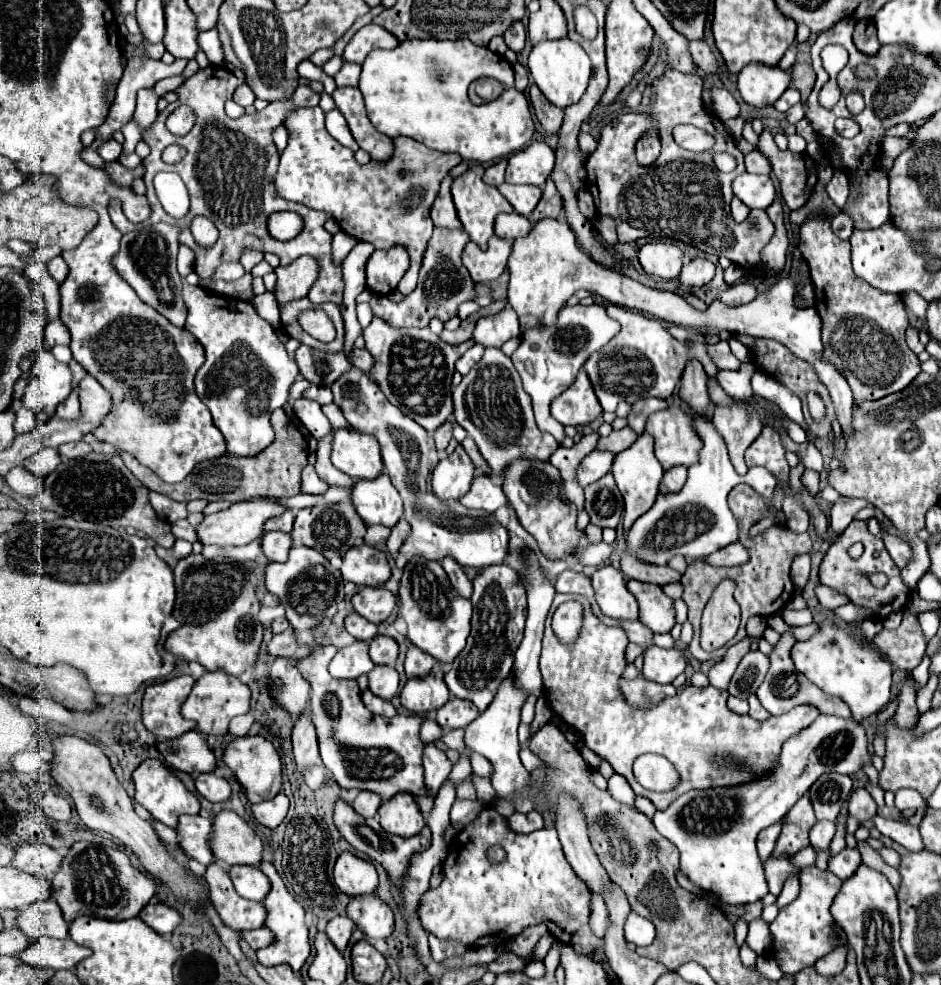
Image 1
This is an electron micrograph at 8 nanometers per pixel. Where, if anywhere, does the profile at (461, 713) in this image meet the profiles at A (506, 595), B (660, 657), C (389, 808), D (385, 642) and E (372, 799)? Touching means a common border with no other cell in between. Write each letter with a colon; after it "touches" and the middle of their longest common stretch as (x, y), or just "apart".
A: touches (469, 701)
B: apart
C: apart
D: apart
E: apart

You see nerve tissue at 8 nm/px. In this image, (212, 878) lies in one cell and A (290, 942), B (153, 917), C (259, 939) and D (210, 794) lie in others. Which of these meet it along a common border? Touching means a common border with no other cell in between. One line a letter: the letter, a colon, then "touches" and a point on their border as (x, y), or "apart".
A: touches (266, 912)
B: apart
C: touches (253, 929)
D: apart

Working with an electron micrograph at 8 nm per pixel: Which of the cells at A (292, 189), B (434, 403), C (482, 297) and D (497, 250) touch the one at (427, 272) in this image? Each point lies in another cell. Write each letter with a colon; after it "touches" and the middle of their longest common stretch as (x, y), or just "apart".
A: touches (420, 262)
B: touches (398, 327)
C: touches (474, 291)
D: touches (464, 265)

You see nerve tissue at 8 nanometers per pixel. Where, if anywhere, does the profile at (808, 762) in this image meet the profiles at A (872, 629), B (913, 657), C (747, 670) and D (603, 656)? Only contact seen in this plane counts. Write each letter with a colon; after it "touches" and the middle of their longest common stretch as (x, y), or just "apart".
A: apart
B: apart
C: apart
D: touches (744, 781)

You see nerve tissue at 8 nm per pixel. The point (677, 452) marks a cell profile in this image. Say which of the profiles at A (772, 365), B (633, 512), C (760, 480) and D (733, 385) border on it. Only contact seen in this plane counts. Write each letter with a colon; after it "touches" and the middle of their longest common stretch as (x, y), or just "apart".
A: apart
B: touches (654, 450)
C: touches (695, 433)
D: apart

